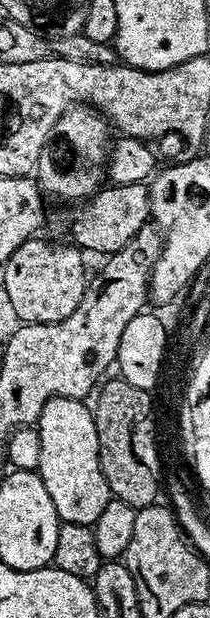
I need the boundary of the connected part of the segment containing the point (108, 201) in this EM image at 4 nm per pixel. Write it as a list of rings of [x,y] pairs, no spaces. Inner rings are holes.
[[[145,182],[109,184],[98,190],[81,208],[73,218],[72,241],[82,251],[94,250],[100,256],[108,256],[134,241],[138,237],[136,234],[144,228],[145,221],[150,221],[149,187]]]

